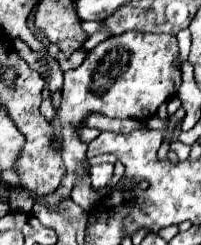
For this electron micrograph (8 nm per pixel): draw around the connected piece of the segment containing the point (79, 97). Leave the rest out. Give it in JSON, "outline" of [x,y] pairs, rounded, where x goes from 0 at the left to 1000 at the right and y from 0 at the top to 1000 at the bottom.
{"outline":[[[617,131],[597,147],[527,155],[498,171],[428,245],[318,302],[318,400],[299,433],[308,490],[308,555],[318,555],[318,669],[328,710],[259,792],[159,800],[169,833],[229,841],[239,857],[289,857],[318,816],[348,808],[348,784],[388,727],[428,727],[448,702],[448,661],[428,645],[428,588],[388,571],[368,522],[408,514],[408,482],[448,457],[507,457],[547,482],[677,482],[726,490],[766,473],[786,433],[836,400],[876,392],[905,318],[866,278],[886,237],[886,171],[876,147],[846,139],[726,139],[726,131]]]}

